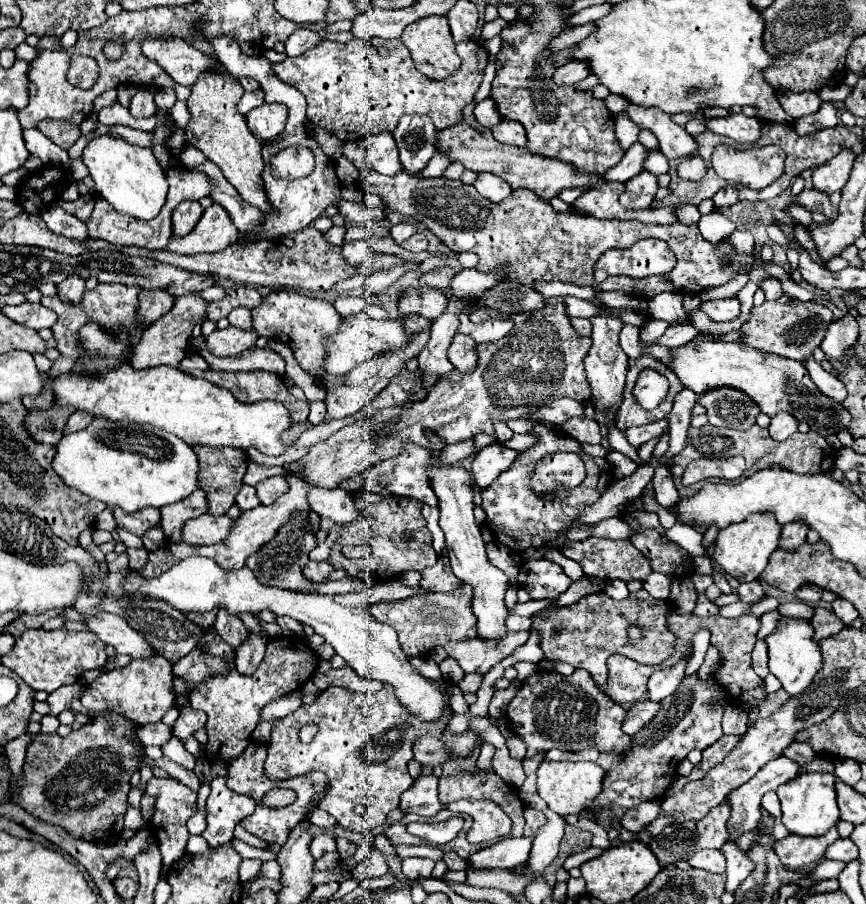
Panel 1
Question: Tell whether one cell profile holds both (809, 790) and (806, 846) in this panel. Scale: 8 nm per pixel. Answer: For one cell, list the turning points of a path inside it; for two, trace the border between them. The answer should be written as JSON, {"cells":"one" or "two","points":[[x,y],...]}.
{"cells":"two","points":[[791,834],[800,837],[821,837],[828,833],[828,831],[830,831],[832,827],[836,826]]}

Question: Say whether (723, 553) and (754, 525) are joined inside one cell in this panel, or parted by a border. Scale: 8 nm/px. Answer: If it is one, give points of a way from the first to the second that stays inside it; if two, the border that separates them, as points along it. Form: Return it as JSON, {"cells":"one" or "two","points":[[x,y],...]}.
{"cells":"one","points":[[737,540]]}

